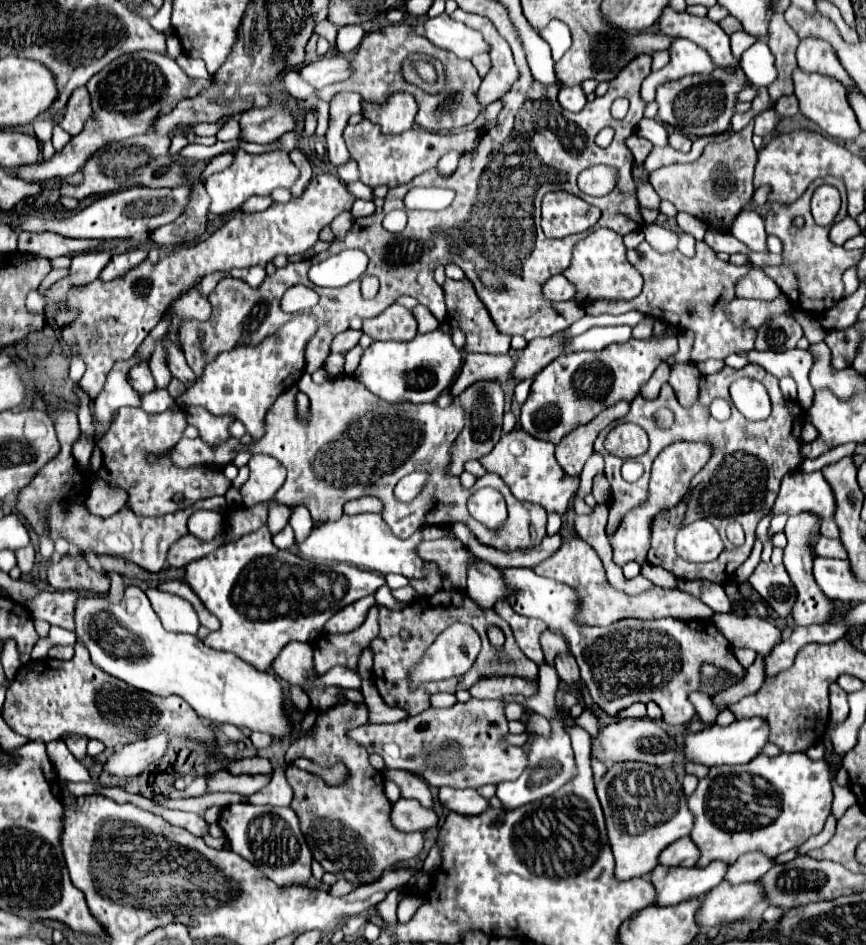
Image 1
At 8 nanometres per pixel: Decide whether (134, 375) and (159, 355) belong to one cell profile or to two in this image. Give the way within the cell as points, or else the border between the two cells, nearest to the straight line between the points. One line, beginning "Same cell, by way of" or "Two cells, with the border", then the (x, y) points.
Two cells, with the border (147, 362), (150, 366), (150, 371), (153, 375), (157, 390)

